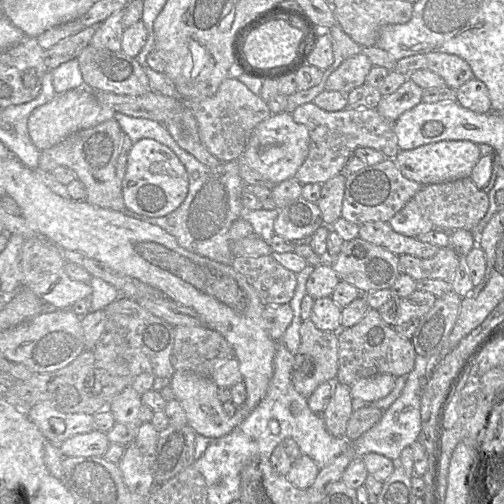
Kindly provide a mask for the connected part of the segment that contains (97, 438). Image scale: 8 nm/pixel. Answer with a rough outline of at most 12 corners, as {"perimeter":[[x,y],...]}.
{"perimeter":[[106,433],[71,436],[59,449],[66,457],[100,457],[109,445]]}

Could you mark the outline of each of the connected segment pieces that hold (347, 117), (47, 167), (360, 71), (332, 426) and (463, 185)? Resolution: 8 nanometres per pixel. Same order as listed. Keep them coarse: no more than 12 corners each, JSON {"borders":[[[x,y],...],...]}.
{"borders":[[[312,102],[291,112],[308,128],[294,176],[324,184],[358,148],[400,151],[395,121],[377,109],[329,112]],[[114,118],[41,151],[38,167],[72,169],[88,203],[122,211]],[[362,52],[341,63],[325,90],[350,92],[373,64]],[[334,381],[321,413],[327,431],[345,436],[353,405],[349,386]],[[470,177],[413,197],[435,230],[473,230],[489,195]]]}

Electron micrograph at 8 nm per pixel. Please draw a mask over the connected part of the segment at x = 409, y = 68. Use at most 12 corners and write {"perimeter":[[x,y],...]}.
{"perimeter":[[440,52],[400,59],[395,71],[430,70],[457,90],[474,78],[462,58]]}

